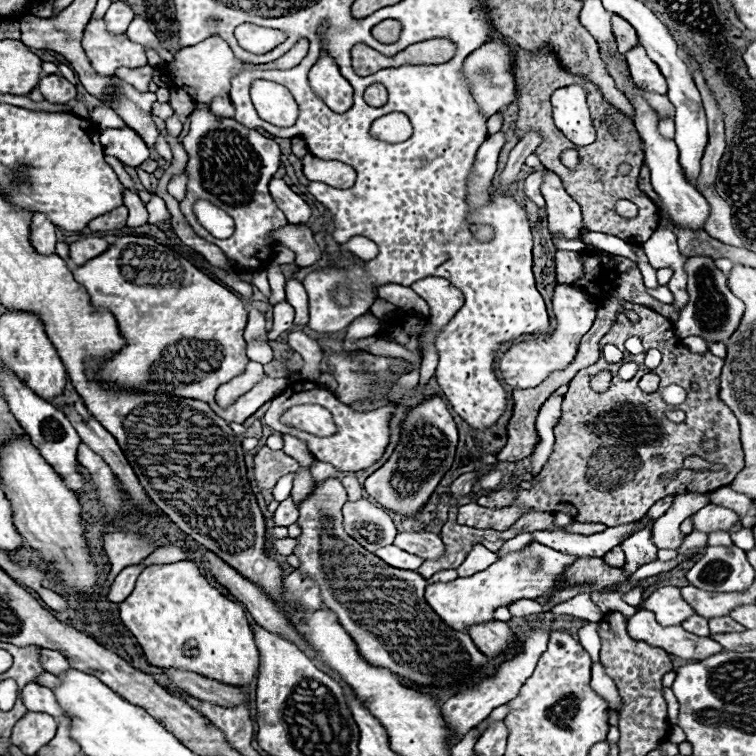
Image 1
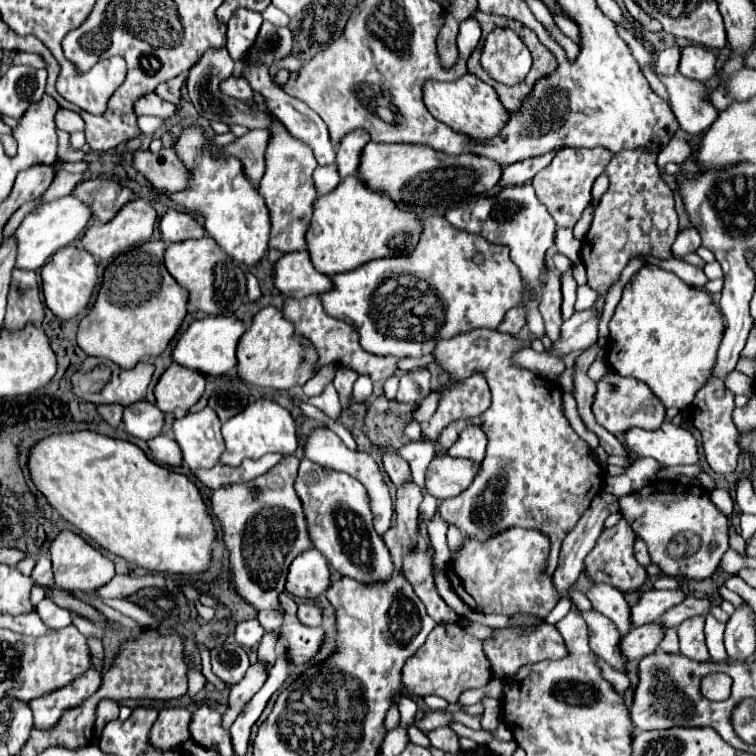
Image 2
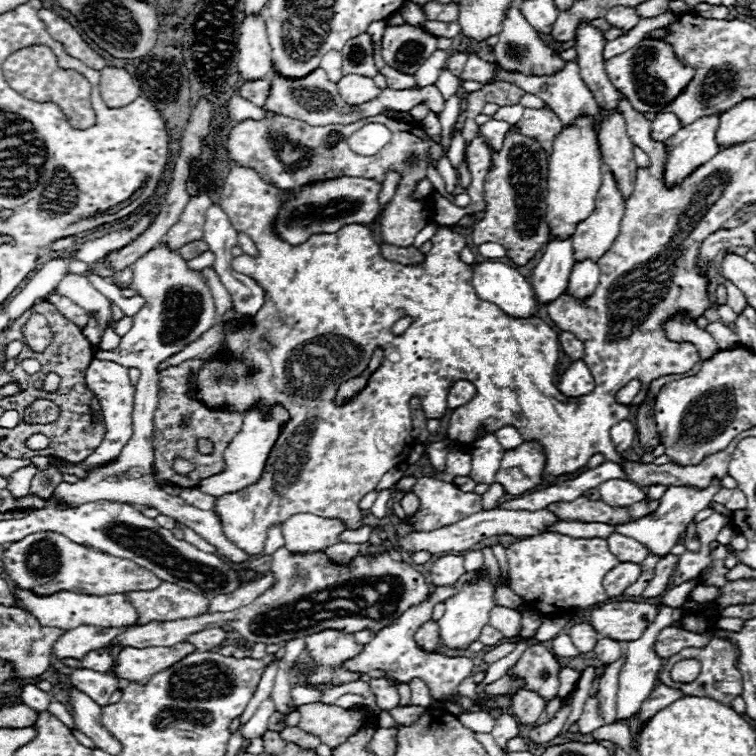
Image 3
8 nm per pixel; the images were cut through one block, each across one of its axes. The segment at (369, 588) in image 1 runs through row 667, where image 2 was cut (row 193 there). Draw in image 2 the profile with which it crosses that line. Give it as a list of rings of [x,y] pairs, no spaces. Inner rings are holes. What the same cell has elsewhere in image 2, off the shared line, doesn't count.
[[[368,142],[362,148],[358,178],[378,194],[386,194],[396,206],[412,208],[462,208],[474,204],[478,196],[486,194],[498,184],[502,166],[488,158],[462,154],[444,156],[428,146],[406,146],[406,144],[376,144]]]

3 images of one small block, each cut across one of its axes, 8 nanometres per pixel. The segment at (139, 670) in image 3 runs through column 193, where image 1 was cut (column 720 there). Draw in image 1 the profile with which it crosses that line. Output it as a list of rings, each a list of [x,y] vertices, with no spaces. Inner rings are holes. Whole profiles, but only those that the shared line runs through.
[[[638,610],[628,618],[628,634],[634,640],[664,648],[668,654],[680,656],[684,660],[704,660],[724,652],[724,648],[712,638],[694,636],[682,626],[660,626],[654,620],[654,614],[648,610]]]

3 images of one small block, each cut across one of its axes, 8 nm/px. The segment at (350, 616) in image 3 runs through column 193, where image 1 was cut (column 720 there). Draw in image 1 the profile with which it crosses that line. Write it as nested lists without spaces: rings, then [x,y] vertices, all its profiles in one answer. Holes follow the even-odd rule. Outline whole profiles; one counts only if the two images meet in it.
[[[722,616],[722,618],[712,618],[710,620],[710,634],[726,634],[726,632],[744,632],[746,628],[742,628],[742,624],[730,620],[730,616]]]

